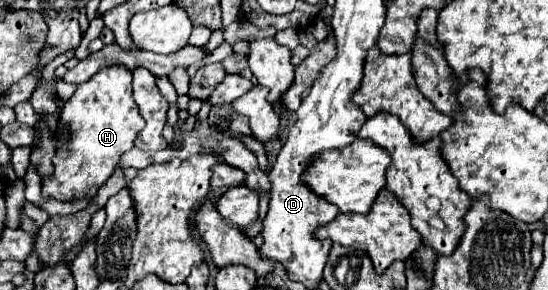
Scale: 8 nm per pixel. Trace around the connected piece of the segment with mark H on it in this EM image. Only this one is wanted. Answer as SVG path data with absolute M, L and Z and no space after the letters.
M125 66L103 68L91 80L77 86L75 94L65 102L61 122L69 124L71 140L57 148L57 156L53 158L55 172L51 178L43 178L43 196L63 202L85 196L93 198L117 168L121 154L133 148L133 140L145 126L145 120L133 102L131 78L133 74Z

